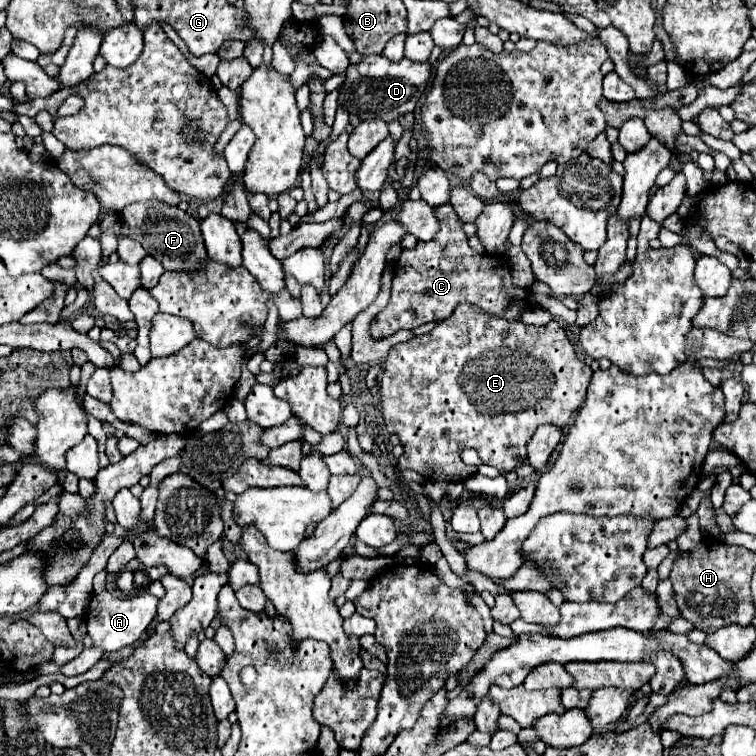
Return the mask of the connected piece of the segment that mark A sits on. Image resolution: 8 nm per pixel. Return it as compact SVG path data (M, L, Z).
M109 591L93 595L86 612L86 614L92 615L85 615L87 635L93 639L93 645L103 649L105 653L117 651L125 645L133 645L141 637L141 633L147 629L147 625L153 621L153 617L157 613L157 601L159 599L149 593L129 597L129 599L117 599Z

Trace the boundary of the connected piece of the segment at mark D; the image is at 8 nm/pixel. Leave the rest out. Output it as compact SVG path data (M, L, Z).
M367 55L357 65L349 65L345 71L345 81L341 83L337 105L347 109L351 115L359 119L381 117L389 125L389 133L393 137L401 137L403 127L399 125L399 117L405 113L413 113L417 103L421 101L425 87L431 77L429 63L413 63L409 59L401 59L399 63L389 61L385 55Z

